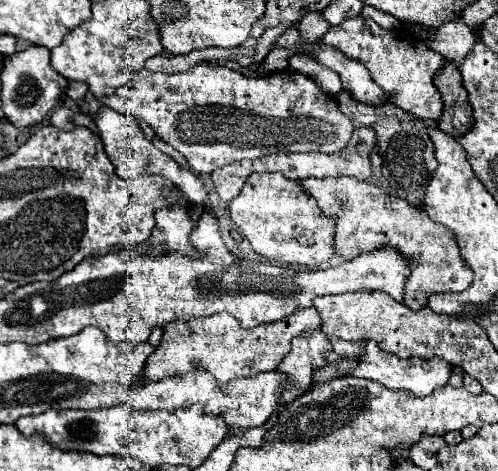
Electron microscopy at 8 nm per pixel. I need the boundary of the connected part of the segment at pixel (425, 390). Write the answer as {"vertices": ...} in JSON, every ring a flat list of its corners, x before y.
{"vertices":[[369,340,367,346,365,346,365,354,359,360,359,366,351,374,357,376,357,378,375,380,389,390,407,390,413,396,429,396,435,388,447,386,449,376,451,376,451,366,445,364,445,360,437,360,437,358,429,358,429,360,407,358,407,360,401,360,393,354,379,350,377,344,373,344,373,340]]}

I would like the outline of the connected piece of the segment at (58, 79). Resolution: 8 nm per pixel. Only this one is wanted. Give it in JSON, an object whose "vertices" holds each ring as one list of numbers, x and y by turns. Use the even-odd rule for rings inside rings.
{"vertices":[[29,46,23,52,15,52,11,56,5,56,3,70,1,70,1,82,3,82,3,110,5,118,11,120,21,132,29,126,35,126,41,122,47,114,51,114,61,94,67,92,69,80,53,70,51,66,51,50,45,46]]}

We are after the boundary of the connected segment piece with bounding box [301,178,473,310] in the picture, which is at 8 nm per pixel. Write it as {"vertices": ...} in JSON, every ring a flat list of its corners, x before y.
{"vertices":[[305,178,301,180,305,190,317,200,325,214,337,216,337,236,335,250,347,260,381,246,395,246,405,256,417,260,407,284,405,284,405,304,413,310,427,306,431,292,459,292,469,288,473,280,471,268,461,260,459,246,453,232,445,230,441,224,431,222,425,212,399,196,391,196,377,188,375,184,361,182,355,178]]}

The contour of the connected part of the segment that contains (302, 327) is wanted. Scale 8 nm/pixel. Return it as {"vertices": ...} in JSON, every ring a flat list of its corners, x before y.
{"vertices":[[315,308,295,310,283,320,261,324,255,328,241,328,237,320,225,314,213,314,207,318,173,320,163,326,165,334,157,350,149,356,143,376,147,380,161,380,167,376,183,376,193,368,211,372,219,384,227,384,239,376,253,376,259,372,275,370,291,350,291,340,303,336,303,332,315,332,321,328,321,316]]}

